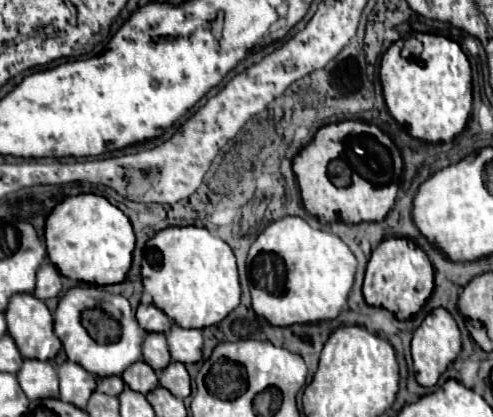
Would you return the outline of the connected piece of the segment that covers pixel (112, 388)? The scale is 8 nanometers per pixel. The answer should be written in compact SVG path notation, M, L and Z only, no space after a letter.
M107 376L107 378L97 380L97 390L103 394L109 394L109 396L121 394L123 388L125 388L125 382L119 376Z

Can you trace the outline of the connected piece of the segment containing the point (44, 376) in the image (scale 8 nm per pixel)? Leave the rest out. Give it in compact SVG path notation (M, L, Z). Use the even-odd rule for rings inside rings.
M27 358L21 366L21 370L17 372L17 378L29 400L59 396L57 372L49 362Z

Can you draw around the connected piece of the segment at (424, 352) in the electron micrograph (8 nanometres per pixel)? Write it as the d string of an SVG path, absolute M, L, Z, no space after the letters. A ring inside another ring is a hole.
M445 308L433 310L421 322L421 326L415 330L413 342L411 342L411 354L413 354L413 364L415 364L415 372L417 372L417 382L421 386L435 386L439 376L459 356L459 352L461 352L461 330L459 330L457 322Z

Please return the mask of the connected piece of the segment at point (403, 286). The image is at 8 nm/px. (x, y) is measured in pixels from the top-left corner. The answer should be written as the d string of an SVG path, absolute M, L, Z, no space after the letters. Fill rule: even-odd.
M407 238L383 240L371 254L365 272L363 296L367 304L393 312L399 320L407 320L421 310L433 292L433 266L427 254Z

